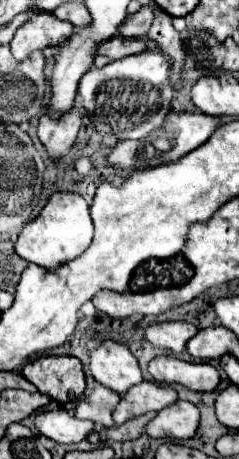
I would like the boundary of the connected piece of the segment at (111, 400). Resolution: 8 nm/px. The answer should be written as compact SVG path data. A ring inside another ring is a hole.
M96 386L88 396L82 396L78 406L76 406L76 418L82 418L82 420L92 420L100 426L114 426L114 420L112 420L112 412L118 404L120 396L106 388L106 386Z

